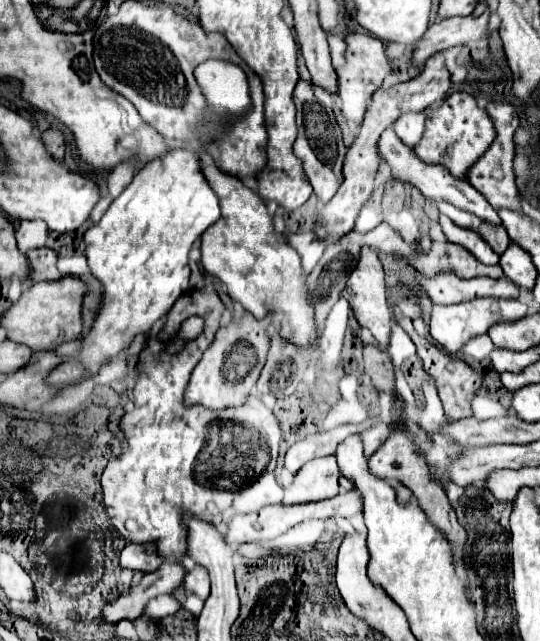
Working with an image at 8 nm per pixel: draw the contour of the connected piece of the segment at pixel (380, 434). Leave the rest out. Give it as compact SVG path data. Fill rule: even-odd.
M378 425L378 427L366 429L366 431L362 433L362 439L364 439L364 453L372 455L372 453L388 439L390 433L392 433L392 427L390 427L390 425Z

